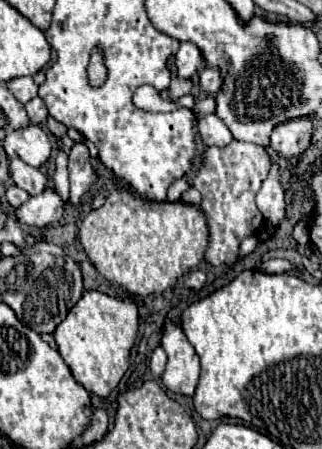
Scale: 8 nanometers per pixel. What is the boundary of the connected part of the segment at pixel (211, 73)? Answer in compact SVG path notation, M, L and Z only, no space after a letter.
M205 67L199 73L199 83L205 95L217 95L217 91L221 89L221 73L215 67Z

